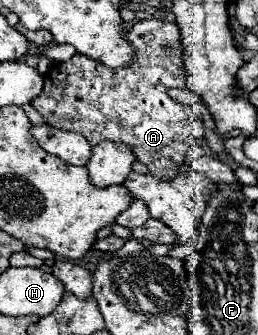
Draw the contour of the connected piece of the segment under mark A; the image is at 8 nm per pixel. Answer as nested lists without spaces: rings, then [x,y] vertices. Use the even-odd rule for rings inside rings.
[[[148,18],[148,20],[138,20],[128,30],[128,40],[132,48],[136,48],[136,56],[132,58],[132,64],[128,64],[128,68],[108,68],[96,60],[88,60],[88,56],[78,56],[78,54],[74,54],[66,62],[52,62],[48,72],[44,74],[44,90],[36,100],[32,100],[32,106],[44,116],[46,124],[58,130],[78,132],[92,146],[104,140],[124,142],[132,146],[136,158],[148,166],[152,176],[160,180],[172,180],[178,174],[180,166],[186,162],[186,152],[192,146],[204,142],[202,116],[194,108],[176,102],[168,96],[168,88],[172,86],[186,88],[186,80],[188,80],[184,72],[184,44],[180,44],[180,30],[176,28],[174,22]],[[164,42],[176,42],[176,48],[166,50]]]

